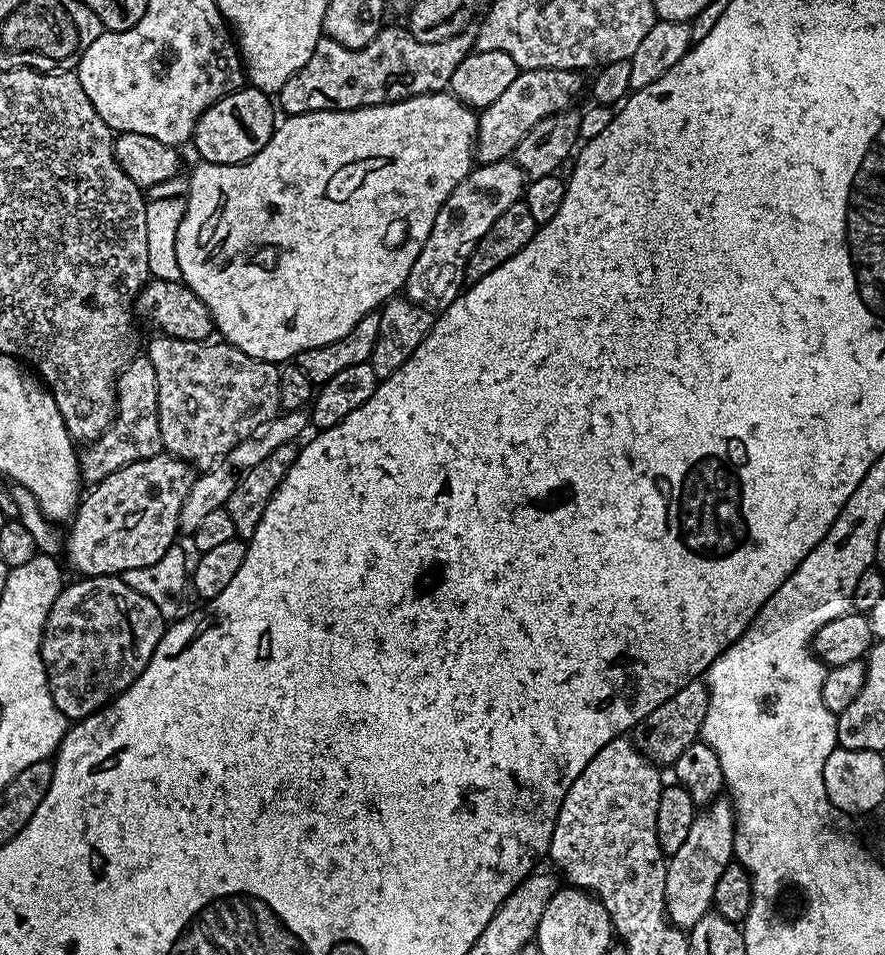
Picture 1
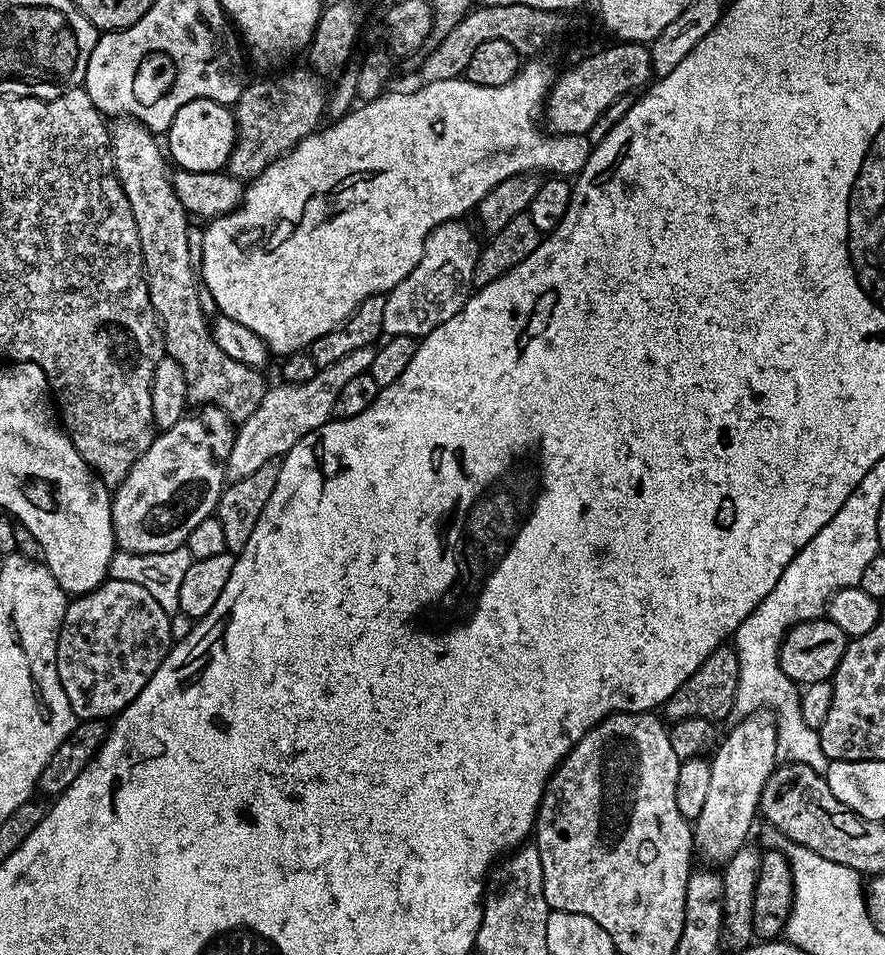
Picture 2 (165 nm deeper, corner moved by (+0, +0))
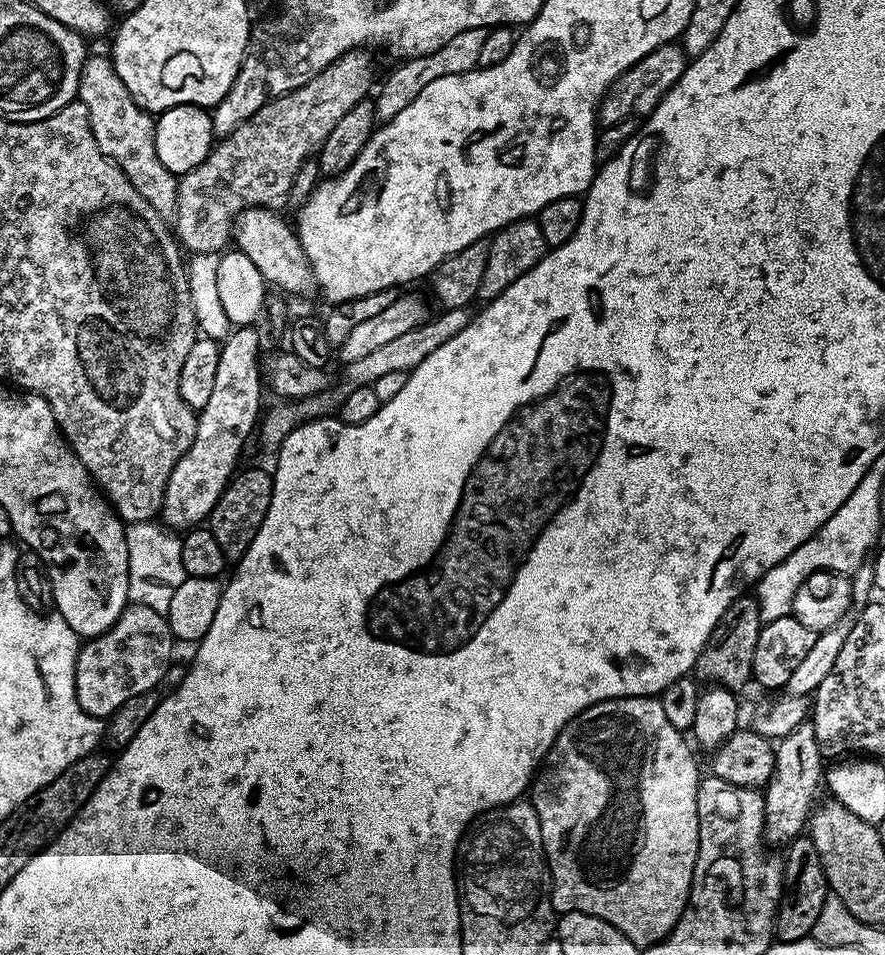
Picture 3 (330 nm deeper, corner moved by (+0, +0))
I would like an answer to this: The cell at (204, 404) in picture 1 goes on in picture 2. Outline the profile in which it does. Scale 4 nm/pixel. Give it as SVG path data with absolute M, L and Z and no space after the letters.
M131 118L117 119L110 128L112 167L138 226L150 302L164 332L164 351L182 366L193 405L220 408L233 422L242 422L258 410L269 385L264 384L263 371L234 362L214 342L209 317L200 305L202 288L194 263L194 245L188 240L190 214L174 190L165 149L156 140L150 129Z

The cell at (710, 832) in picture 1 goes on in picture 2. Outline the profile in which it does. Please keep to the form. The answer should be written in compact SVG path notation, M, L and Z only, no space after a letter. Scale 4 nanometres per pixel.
M761 710L758 712L752 712L749 716L737 719L735 721L737 724L733 726L732 729L729 730L728 733L723 733L722 739L717 743L714 751L710 756L711 763L711 772L710 772L710 787L708 791L708 797L706 798L706 803L702 806L702 814L698 814L698 818L694 821L694 844L698 849L699 855L700 852L705 856L708 861L716 866L723 866L728 863L728 860L736 853L739 848L742 847L743 844L749 843L750 837L748 836L752 832L752 823L755 822L756 816L758 820L758 809L760 806L760 795L762 794L762 790L766 786L766 782L772 776L773 772L776 771L778 767L778 753L776 751L776 718L775 715L771 711Z

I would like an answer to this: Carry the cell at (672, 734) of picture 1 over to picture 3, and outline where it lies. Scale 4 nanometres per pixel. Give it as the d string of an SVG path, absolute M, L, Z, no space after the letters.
M745 594L730 602L718 626L714 626L712 637L706 642L702 654L698 654L694 669L695 679L708 686L719 686L737 694L743 693L743 688L753 683L754 649L758 647L761 627L762 621L755 595Z

